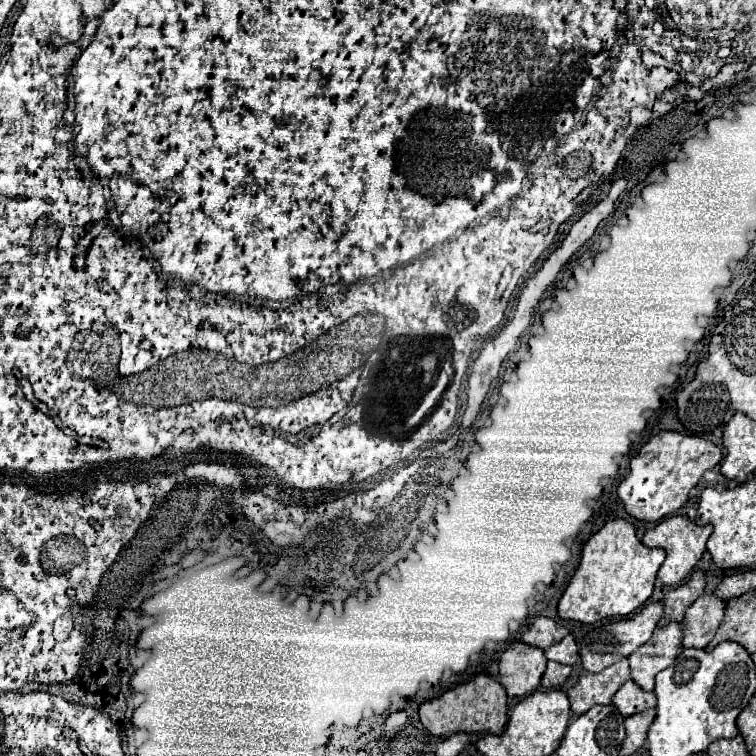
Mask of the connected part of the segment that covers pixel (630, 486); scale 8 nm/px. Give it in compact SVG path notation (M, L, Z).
M660 430L632 458L630 474L620 482L618 496L626 512L638 520L658 522L688 502L688 492L698 484L702 474L722 460L722 450L700 436L686 436L674 430Z

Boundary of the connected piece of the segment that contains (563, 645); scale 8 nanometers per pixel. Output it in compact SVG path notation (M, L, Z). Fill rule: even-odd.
M568 634L564 636L564 640L560 640L558 644L552 644L550 648L544 650L546 652L546 658L548 660L556 660L556 662L562 662L562 664L576 664L578 660L578 646L574 642L574 636Z

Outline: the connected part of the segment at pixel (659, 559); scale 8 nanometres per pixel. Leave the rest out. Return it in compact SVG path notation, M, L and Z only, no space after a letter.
M610 520L586 542L580 566L558 602L560 618L592 624L602 618L632 614L650 598L656 574L664 560L666 552L662 548L646 548L628 520Z

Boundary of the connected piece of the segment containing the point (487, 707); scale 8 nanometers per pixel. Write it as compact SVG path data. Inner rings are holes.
M480 673L466 684L457 684L442 696L424 702L420 706L420 722L434 736L448 736L452 732L500 734L508 722L506 692L496 677Z

